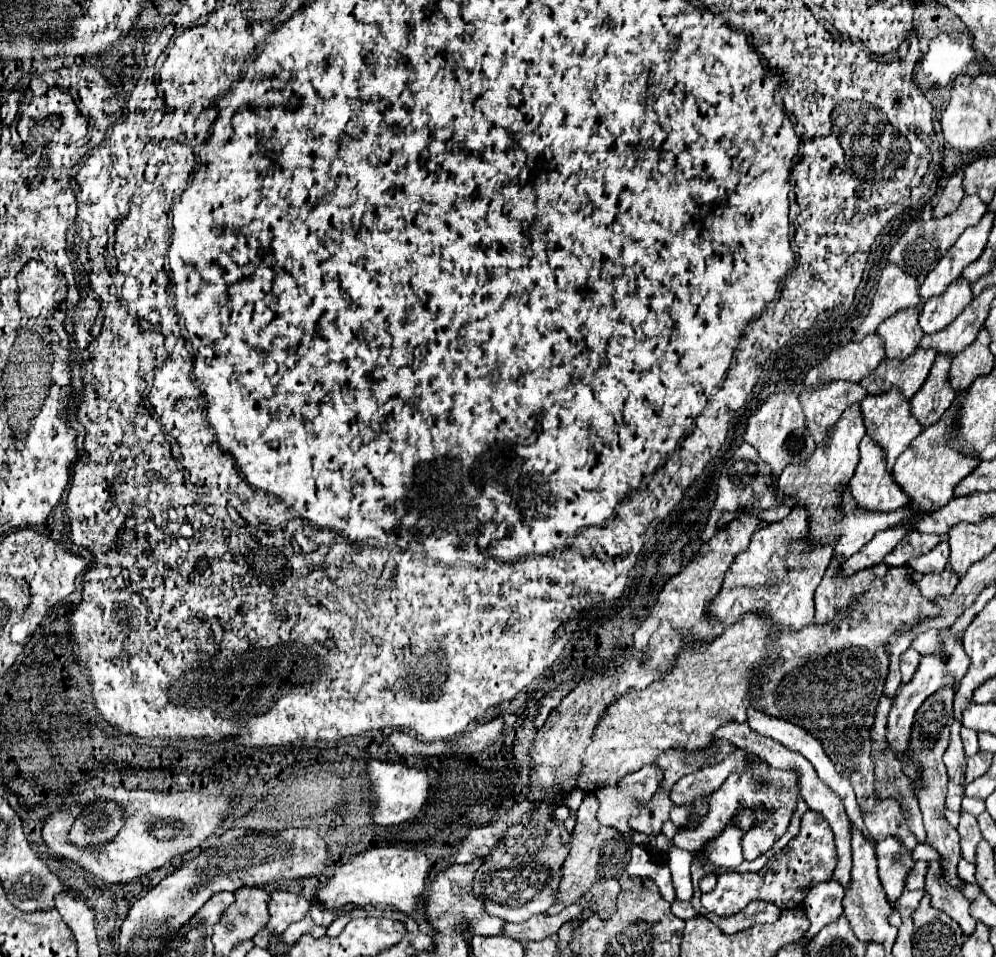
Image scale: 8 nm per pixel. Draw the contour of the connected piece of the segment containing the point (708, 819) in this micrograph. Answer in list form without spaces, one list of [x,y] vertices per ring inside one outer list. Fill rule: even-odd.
[[[753,754],[753,758],[745,760],[743,772],[729,774],[723,786],[719,786],[719,790],[715,790],[709,796],[709,812],[703,818],[697,832],[711,838],[711,834],[717,834],[717,830],[721,830],[727,824],[727,820],[739,810],[739,806],[751,808],[757,804],[765,804],[769,810],[773,810],[773,816],[761,828],[753,828],[743,836],[743,856],[745,860],[755,860],[757,856],[765,854],[787,832],[797,802],[799,802],[799,776],[793,770],[775,770],[773,766],[767,766],[763,758],[755,758]]]

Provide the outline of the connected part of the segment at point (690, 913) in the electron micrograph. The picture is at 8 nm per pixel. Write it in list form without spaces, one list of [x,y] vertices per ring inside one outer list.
[[[675,900],[675,902],[671,904],[671,910],[673,910],[673,914],[675,914],[677,918],[681,918],[681,920],[689,920],[689,918],[697,916],[697,912],[693,910],[693,906],[691,906],[689,902],[681,902],[681,900]]]

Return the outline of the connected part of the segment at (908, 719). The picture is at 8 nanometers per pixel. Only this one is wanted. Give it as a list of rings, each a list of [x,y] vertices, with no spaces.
[[[941,630],[941,638],[945,642],[945,652],[947,652],[947,660],[943,662],[939,656],[935,654],[929,654],[929,656],[923,656],[913,680],[909,684],[903,684],[897,694],[895,694],[895,704],[889,712],[889,724],[887,724],[887,740],[889,740],[889,746],[893,750],[899,752],[901,756],[901,764],[903,764],[903,772],[913,780],[913,788],[915,788],[915,780],[917,780],[917,768],[913,768],[913,764],[909,766],[903,758],[903,752],[907,748],[907,740],[909,740],[909,732],[911,732],[911,726],[913,726],[913,716],[917,712],[917,708],[921,706],[923,700],[927,700],[931,694],[935,694],[935,690],[943,688],[943,686],[957,686],[963,678],[963,674],[967,674],[967,666],[969,666],[969,658],[967,654],[963,652],[963,646],[961,642],[957,640],[957,636],[953,636],[949,630]]]

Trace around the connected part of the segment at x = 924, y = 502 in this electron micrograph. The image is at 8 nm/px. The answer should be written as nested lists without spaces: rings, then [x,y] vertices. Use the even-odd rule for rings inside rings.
[[[953,406],[943,414],[943,418],[923,430],[911,444],[909,448],[897,458],[897,464],[893,468],[893,478],[899,484],[899,488],[909,496],[909,508],[917,514],[931,514],[945,506],[953,498],[953,488],[957,486],[959,480],[963,480],[973,468],[979,466],[977,458],[965,456],[961,452],[951,450],[945,444],[947,432],[951,430],[951,424],[955,420],[955,410]]]

